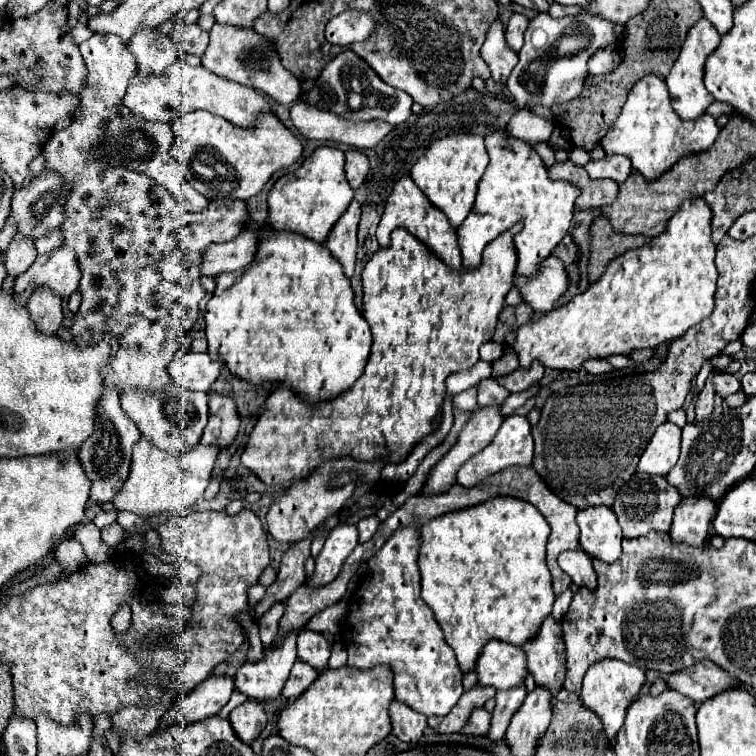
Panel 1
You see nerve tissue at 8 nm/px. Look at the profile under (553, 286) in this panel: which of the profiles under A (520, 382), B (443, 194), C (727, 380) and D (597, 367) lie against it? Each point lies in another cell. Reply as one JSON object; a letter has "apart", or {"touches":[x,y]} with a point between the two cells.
{"A":"apart","B":"apart","C":"apart","D":"apart"}

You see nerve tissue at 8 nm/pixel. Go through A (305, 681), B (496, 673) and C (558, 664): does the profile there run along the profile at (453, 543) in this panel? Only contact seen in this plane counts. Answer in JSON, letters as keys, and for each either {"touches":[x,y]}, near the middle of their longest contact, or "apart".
{"A":"apart","B":{"touches":[497,640]},"C":{"touches":[538,631]}}

